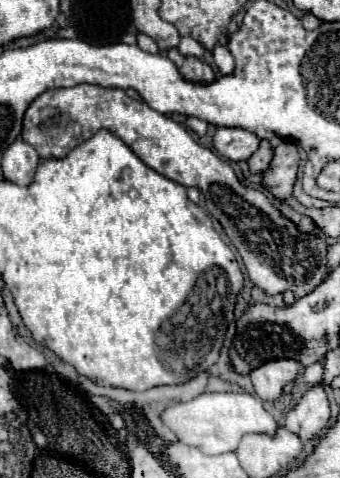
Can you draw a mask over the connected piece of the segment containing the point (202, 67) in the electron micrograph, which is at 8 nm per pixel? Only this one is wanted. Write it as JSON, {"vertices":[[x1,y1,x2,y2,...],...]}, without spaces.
{"vertices":[[186,57,184,65,180,67,180,73,190,79,190,81,198,81,198,83,210,83,214,81,214,69,210,67,208,61,198,59,198,57]]}

